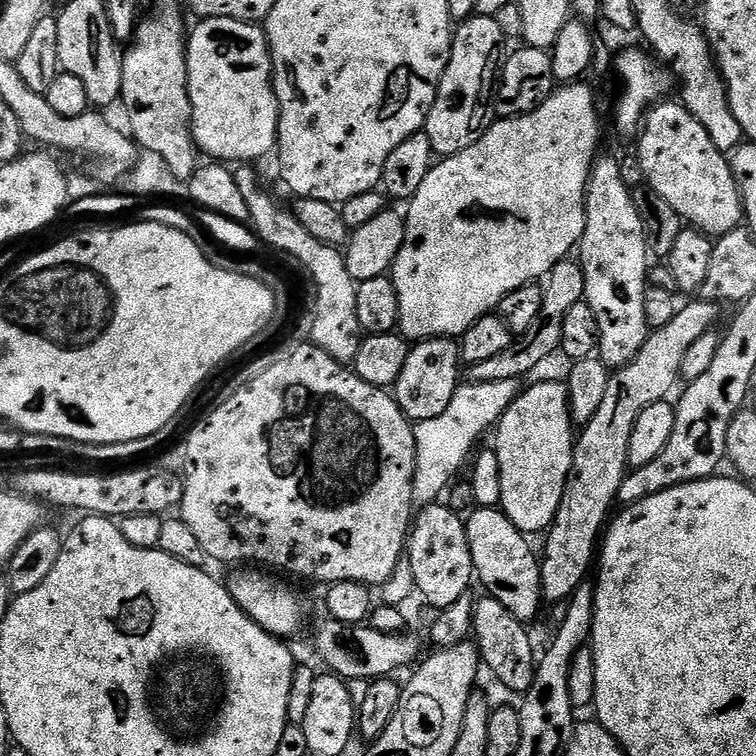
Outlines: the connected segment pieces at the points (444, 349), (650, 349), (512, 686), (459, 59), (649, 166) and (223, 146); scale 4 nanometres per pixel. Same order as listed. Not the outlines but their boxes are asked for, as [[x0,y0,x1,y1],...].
[[394,338,461,421],[540,298,717,606],[472,595,538,694],[422,15,506,157],[634,102,744,238],[186,18,280,162]]

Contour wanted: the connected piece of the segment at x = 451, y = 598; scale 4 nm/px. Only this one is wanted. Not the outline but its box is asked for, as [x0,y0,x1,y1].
[406,502,474,608]

